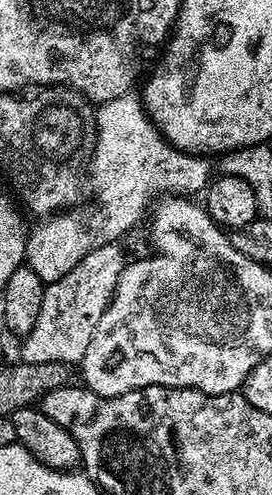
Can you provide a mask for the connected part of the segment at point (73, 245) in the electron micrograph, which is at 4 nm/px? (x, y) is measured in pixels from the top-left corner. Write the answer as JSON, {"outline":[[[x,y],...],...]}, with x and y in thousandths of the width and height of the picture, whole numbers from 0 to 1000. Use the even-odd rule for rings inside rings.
{"outline":[[[482,188],[445,192],[412,204],[371,210],[357,218],[360,281],[346,287],[346,317],[338,323],[338,370],[360,376],[360,420],[349,426],[301,426],[246,422],[217,432],[158,440],[107,461],[96,477],[92,529],[118,541],[158,572],[202,572],[235,552],[265,552],[279,535],[331,509],[338,499],[357,499],[368,485],[434,487],[463,475],[507,448],[526,448],[563,398],[610,398],[636,390],[643,396],[713,398],[754,388],[776,360],[768,319],[739,313],[699,313],[688,305],[654,305],[607,275],[566,255],[563,242],[540,230],[518,198]]]}

